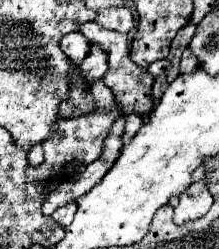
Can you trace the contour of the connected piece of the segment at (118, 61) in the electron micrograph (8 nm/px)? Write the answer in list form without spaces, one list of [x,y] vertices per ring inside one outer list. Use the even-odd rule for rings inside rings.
[[[89,21],[87,25],[81,25],[79,29],[91,43],[101,45],[103,51],[107,51],[107,59],[109,59],[109,69],[103,77],[105,85],[113,91],[117,105],[121,107],[121,111],[131,113],[131,109],[139,115],[147,115],[153,109],[153,95],[151,95],[151,85],[153,85],[153,75],[149,75],[147,69],[141,69],[139,65],[135,65],[129,59],[129,43],[127,43],[127,35],[125,33],[117,33],[117,31],[109,31],[99,27],[95,21]]]

